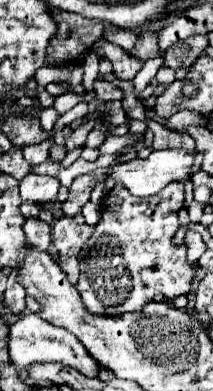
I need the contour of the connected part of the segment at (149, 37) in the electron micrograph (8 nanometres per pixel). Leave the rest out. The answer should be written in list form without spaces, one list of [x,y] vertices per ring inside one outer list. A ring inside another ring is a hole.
[[[142,30],[138,34],[138,42],[136,46],[130,50],[130,54],[138,60],[148,60],[148,58],[156,58],[160,56],[160,46],[158,46],[158,34],[152,32],[152,30]]]

